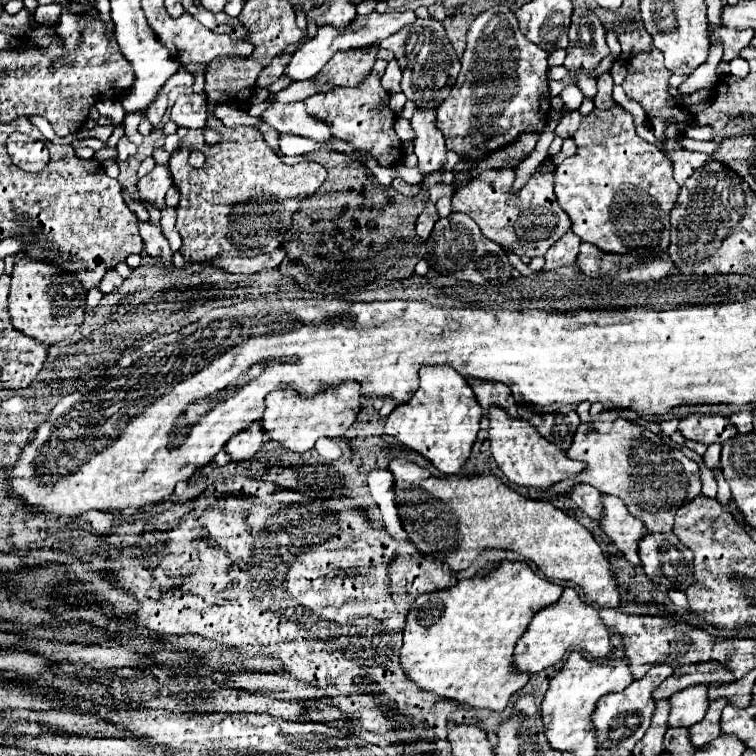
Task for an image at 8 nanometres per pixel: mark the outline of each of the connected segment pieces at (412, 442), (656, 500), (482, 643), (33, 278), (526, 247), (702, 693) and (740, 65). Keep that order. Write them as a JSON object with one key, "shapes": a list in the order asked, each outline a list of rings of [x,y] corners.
{"shapes":[[[[421,366],[419,390],[405,404],[395,406],[385,422],[385,434],[417,450],[443,474],[455,474],[469,458],[481,422],[481,406],[467,380],[451,366]]],[[[603,410],[591,422],[581,422],[567,456],[587,464],[575,482],[595,486],[603,494],[619,496],[627,510],[647,524],[649,532],[671,532],[677,508],[699,492],[699,466],[665,438],[625,418],[613,420],[613,410]]],[[[505,560],[497,566],[489,564],[483,574],[461,580],[451,588],[421,594],[415,608],[409,610],[403,630],[401,664],[405,674],[419,688],[433,690],[441,698],[453,698],[475,708],[503,710],[511,694],[529,682],[527,672],[515,670],[515,644],[533,614],[555,604],[561,592],[563,586],[541,578],[527,562]]],[[[19,252],[11,274],[11,292],[9,292],[11,324],[19,328],[23,334],[47,346],[73,336],[79,324],[83,322],[85,296],[87,296],[83,284],[79,284],[75,278],[77,278],[75,274],[63,272],[53,262],[35,260],[29,258],[25,252]]],[[[549,158],[543,160],[519,192],[511,192],[515,174],[512,174],[510,168],[485,171],[471,180],[465,190],[455,190],[453,212],[469,214],[481,228],[483,236],[499,242],[503,248],[515,252],[517,256],[543,256],[553,242],[557,242],[567,230],[571,230],[571,220],[563,212],[563,208],[559,208],[559,202],[553,194],[555,170],[549,168],[551,164],[553,162]]],[[[695,684],[681,692],[675,692],[675,696],[671,696],[669,726],[687,726],[689,728],[695,722],[703,720],[707,706],[709,706],[707,690],[709,690],[707,684]]],[[[733,58],[731,62],[729,62],[729,72],[731,74],[735,74],[735,76],[739,76],[739,78],[743,78],[743,76],[747,76],[747,72],[749,72],[749,62],[745,60],[745,58]]]]}

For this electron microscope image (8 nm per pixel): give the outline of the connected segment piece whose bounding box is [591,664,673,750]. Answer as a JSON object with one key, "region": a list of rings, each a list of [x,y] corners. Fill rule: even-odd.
{"region":[[[651,666],[651,670],[635,680],[631,686],[627,686],[623,692],[611,692],[607,696],[603,696],[603,700],[599,700],[593,724],[597,730],[597,740],[599,746],[603,748],[625,748],[625,750],[633,750],[633,746],[637,744],[637,740],[643,738],[643,734],[647,732],[647,728],[651,726],[651,718],[655,712],[655,700],[653,700],[653,690],[665,680],[669,678],[673,672],[671,666]]]}

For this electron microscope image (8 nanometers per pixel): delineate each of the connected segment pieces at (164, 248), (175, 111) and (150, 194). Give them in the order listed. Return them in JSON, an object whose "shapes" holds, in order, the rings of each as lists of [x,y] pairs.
{"shapes":[[[[151,220],[147,222],[139,222],[139,234],[145,242],[145,252],[149,256],[161,256],[165,264],[171,264],[171,248],[169,248],[169,242],[167,238],[163,236],[161,232],[161,226],[159,224],[153,224]]],[[[205,94],[179,96],[171,108],[171,120],[185,128],[203,128],[207,118],[207,98]]],[[[155,164],[155,168],[139,180],[139,198],[153,202],[157,208],[165,206],[165,192],[173,186],[171,172],[163,164]]]]}

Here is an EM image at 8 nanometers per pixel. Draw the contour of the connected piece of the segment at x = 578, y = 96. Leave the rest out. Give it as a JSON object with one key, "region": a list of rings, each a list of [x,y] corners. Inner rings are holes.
{"region":[[[567,86],[561,92],[561,98],[563,98],[565,106],[567,106],[567,112],[577,110],[581,106],[581,102],[583,102],[583,94],[581,92],[573,92],[573,90],[575,90],[575,86]]]}

